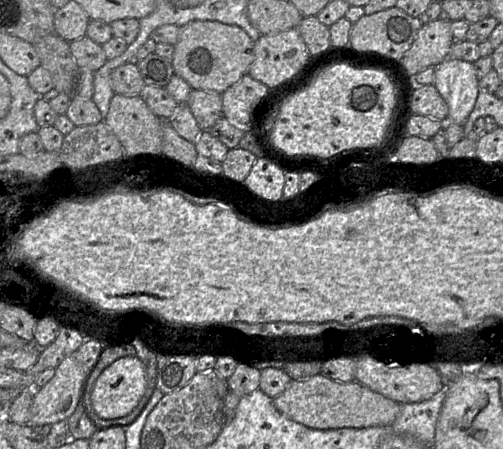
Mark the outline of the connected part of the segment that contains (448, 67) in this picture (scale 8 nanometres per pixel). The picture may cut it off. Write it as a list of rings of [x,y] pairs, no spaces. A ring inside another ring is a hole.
[[[446,58],[434,67],[434,87],[448,105],[448,121],[464,125],[479,94],[473,63]]]

